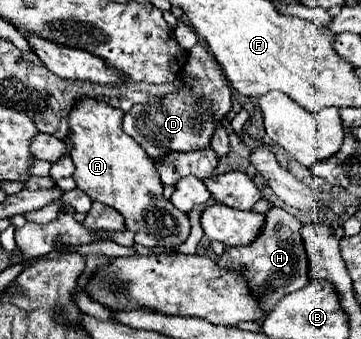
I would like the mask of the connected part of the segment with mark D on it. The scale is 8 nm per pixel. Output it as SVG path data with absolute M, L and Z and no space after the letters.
M196 43L184 67L184 73L196 77L186 81L194 93L190 95L168 95L166 99L150 99L144 105L134 105L122 117L122 131L128 133L150 157L158 157L170 151L194 151L210 145L210 135L214 133L214 123L230 111L230 85L208 49Z

